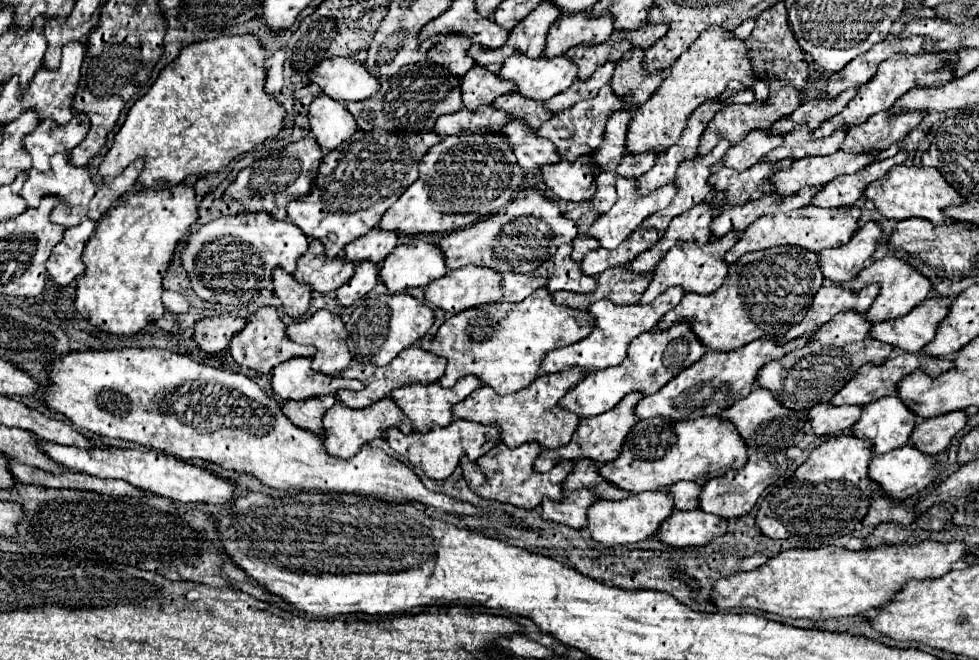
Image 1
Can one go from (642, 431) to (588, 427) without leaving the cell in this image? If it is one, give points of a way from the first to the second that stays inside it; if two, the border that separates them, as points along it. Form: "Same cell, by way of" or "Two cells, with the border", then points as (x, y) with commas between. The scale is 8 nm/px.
Two cells, with the border (600, 465), (617, 459), (625, 438), (629, 435), (631, 428), (633, 428), (634, 423), (637, 423), (638, 419)

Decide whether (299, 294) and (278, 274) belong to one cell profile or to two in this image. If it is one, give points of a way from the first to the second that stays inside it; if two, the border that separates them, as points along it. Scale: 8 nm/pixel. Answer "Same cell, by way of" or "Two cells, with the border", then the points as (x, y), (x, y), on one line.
Same cell, by way of (289, 283)

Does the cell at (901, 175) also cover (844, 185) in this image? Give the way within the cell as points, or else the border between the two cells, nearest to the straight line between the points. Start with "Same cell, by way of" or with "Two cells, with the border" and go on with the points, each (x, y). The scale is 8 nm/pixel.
Two cells, with the border (862, 197), (865, 188), (869, 184), (885, 177), (886, 171), (889, 171), (893, 166), (904, 164)

